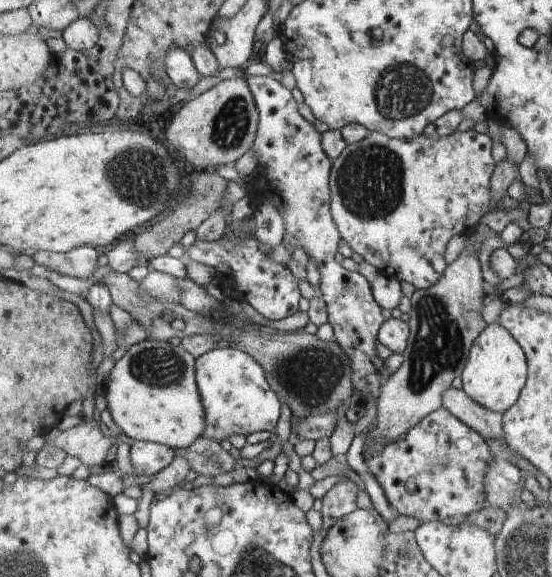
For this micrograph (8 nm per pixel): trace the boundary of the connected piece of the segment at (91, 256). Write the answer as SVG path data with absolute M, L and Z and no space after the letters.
M83 246L69 253L39 251L33 258L37 265L42 265L55 273L90 280L91 273L98 268L97 260L100 255L101 252L97 248Z

